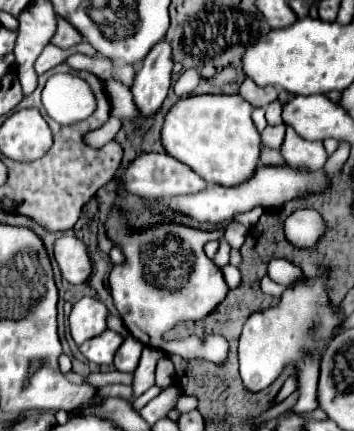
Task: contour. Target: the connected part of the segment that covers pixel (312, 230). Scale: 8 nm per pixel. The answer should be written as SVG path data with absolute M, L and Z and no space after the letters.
M294 210L284 222L286 240L294 248L316 248L326 232L326 222L316 210Z

